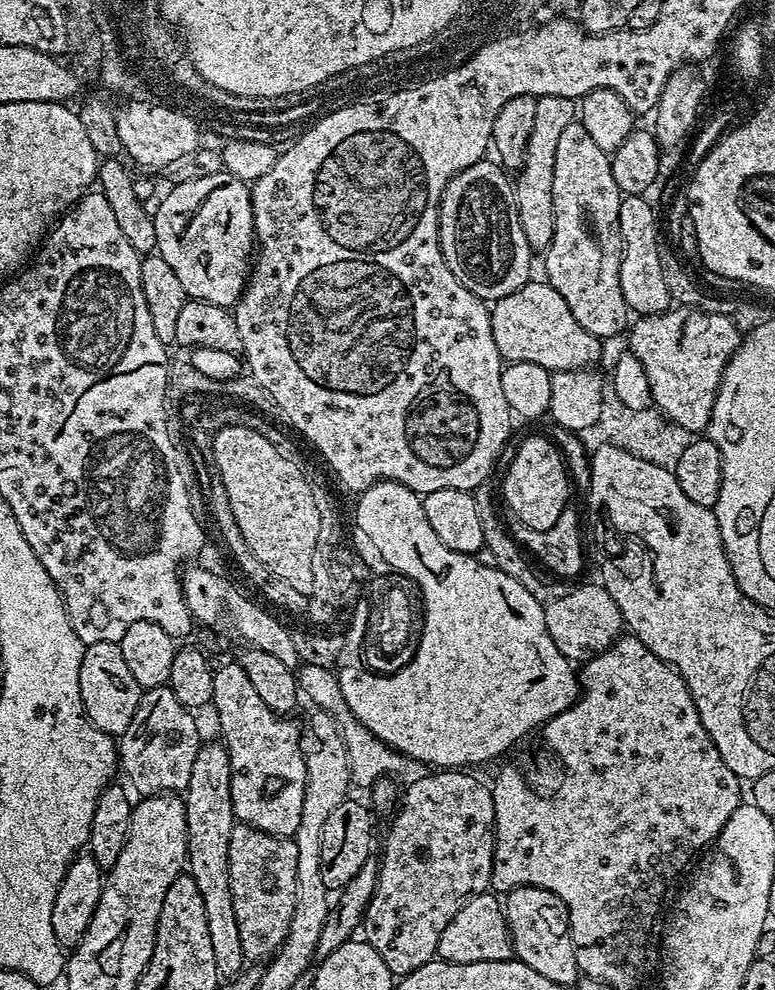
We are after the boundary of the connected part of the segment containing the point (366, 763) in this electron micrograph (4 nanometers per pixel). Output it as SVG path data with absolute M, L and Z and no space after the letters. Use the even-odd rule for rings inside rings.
M301 663L298 669L298 683L306 696L316 703L315 707L321 711L329 712L339 724L340 732L346 742L346 754L350 758L350 774L355 787L368 790L373 784L385 778L410 785L418 782L418 778L428 776L430 769L427 764L416 760L413 756L403 756L397 748L392 748L386 742L382 742L370 730L366 730L366 726L362 726L362 722L346 704L346 698L342 696L340 677L335 671L323 669L317 664Z

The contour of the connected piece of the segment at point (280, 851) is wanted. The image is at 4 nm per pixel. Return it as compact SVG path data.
M237 823L230 834L230 894L234 894L234 915L238 918L242 950L249 961L263 961L282 946L294 914L297 882L295 839L271 836L249 824Z

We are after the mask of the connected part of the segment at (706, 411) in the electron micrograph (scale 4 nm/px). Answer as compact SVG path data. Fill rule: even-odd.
M673 306L657 316L645 316L631 325L627 347L646 372L652 404L673 425L693 434L707 429L720 379L742 339L742 332L736 327L737 321L726 314L683 306Z

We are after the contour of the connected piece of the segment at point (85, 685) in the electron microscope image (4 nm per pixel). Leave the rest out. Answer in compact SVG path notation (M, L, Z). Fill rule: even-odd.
M114 642L87 645L82 658L82 670L78 674L78 686L82 690L84 714L89 722L113 738L120 737L126 726L130 726L130 718L134 718L134 710L138 710L142 695L134 673L126 667L126 658L122 658L120 645Z

